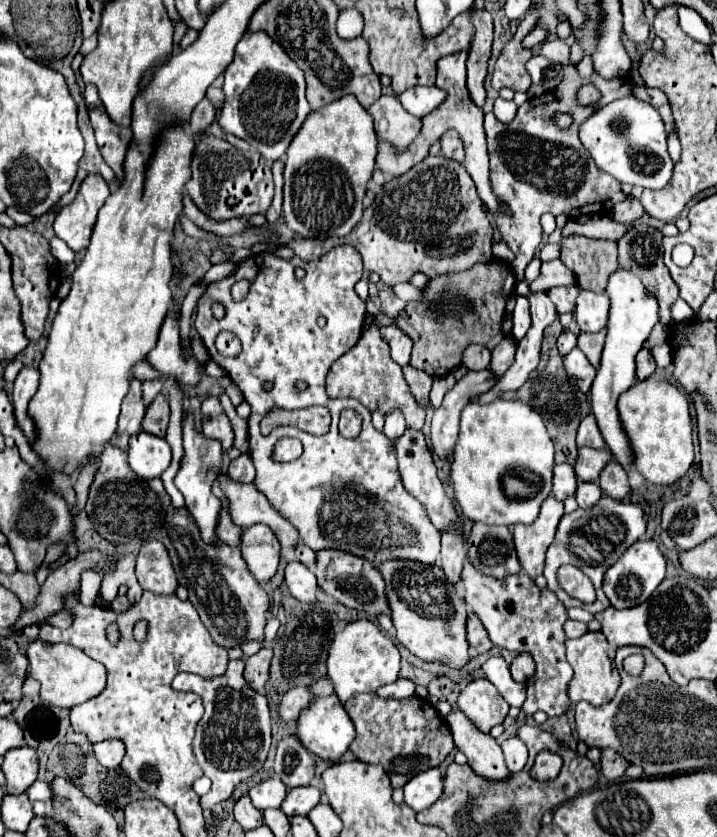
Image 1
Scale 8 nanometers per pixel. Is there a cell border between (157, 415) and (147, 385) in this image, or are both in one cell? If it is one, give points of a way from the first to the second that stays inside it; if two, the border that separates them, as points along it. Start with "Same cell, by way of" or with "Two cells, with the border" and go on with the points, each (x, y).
Two cells, with the border (147, 407), (154, 401), (154, 398), (156, 398), (158, 394), (164, 392)

